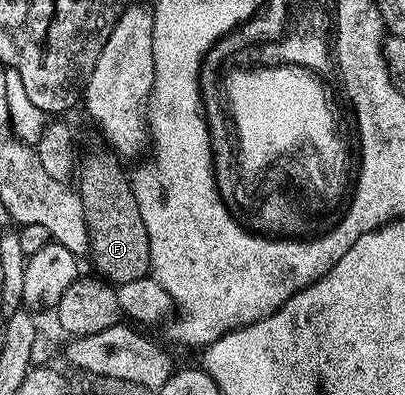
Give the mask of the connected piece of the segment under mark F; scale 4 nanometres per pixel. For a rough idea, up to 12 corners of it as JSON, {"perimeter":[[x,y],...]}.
{"perimeter":[[118,156],[86,157],[77,192],[94,272],[150,274],[150,238]]}

